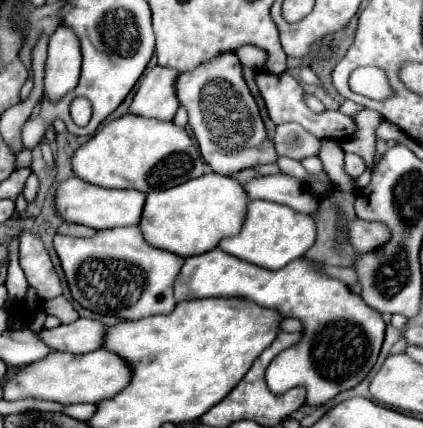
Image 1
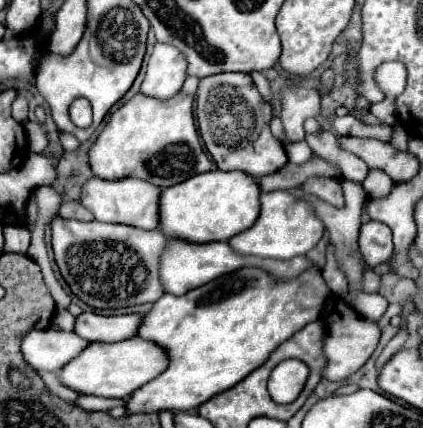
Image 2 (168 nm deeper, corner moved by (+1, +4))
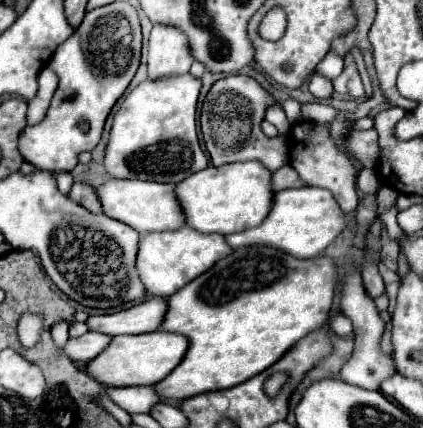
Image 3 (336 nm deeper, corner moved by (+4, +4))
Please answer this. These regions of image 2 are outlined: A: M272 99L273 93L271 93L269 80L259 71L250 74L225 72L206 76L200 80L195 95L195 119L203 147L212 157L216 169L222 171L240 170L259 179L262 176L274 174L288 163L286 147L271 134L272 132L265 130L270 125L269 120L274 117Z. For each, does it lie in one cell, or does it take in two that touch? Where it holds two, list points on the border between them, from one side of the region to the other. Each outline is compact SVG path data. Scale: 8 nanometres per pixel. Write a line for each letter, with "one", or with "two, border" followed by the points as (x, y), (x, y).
A: two, border (250, 74), (252, 82), (262, 99), (271, 105)

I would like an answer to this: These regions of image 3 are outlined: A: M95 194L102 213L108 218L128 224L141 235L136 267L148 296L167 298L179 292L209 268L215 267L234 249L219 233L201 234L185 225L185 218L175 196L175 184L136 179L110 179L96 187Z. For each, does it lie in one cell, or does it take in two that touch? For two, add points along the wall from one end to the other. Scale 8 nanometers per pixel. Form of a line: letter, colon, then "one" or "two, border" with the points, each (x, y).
A: two, border (184, 225), (171, 230), (149, 231), (141, 235)

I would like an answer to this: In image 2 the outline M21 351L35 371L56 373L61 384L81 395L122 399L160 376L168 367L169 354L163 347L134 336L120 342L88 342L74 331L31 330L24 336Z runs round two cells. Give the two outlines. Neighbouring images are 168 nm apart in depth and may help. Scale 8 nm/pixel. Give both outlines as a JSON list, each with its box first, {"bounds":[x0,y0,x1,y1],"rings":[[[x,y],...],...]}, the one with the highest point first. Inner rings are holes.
[{"bounds":[21,330,91,373],"rings":[[[31,330],[24,336],[21,351],[35,371],[61,373],[64,365],[83,352],[91,342],[74,331]]]},{"bounds":[57,335,169,399],"rings":[[[137,335],[120,342],[93,342],[79,356],[64,365],[57,375],[61,384],[81,395],[122,399],[131,397],[141,386],[165,372],[169,361],[169,354],[163,347]]]}]

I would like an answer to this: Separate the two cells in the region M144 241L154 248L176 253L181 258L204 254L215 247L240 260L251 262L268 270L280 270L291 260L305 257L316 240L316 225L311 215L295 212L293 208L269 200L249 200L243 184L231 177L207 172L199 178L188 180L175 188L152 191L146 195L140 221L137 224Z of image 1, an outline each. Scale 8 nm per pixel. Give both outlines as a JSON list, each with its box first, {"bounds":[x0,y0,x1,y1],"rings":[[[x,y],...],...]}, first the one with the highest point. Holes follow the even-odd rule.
[{"bounds":[137,171,248,258],"rings":[[[209,171],[175,188],[149,192],[137,227],[143,233],[144,241],[154,248],[189,258],[213,250],[220,240],[238,234],[248,201],[243,184]]]},{"bounds":[217,199,316,270],"rings":[[[256,199],[248,201],[245,220],[240,232],[234,236],[220,240],[217,248],[224,250],[224,252],[228,254],[232,254],[232,256],[236,256],[236,258],[240,258],[240,260],[261,266],[261,268],[280,270],[280,268],[289,264],[291,260],[305,257],[306,252],[313,246],[316,235],[316,225],[311,215],[295,212],[293,208],[289,208],[289,206],[285,206],[285,204]]]}]

